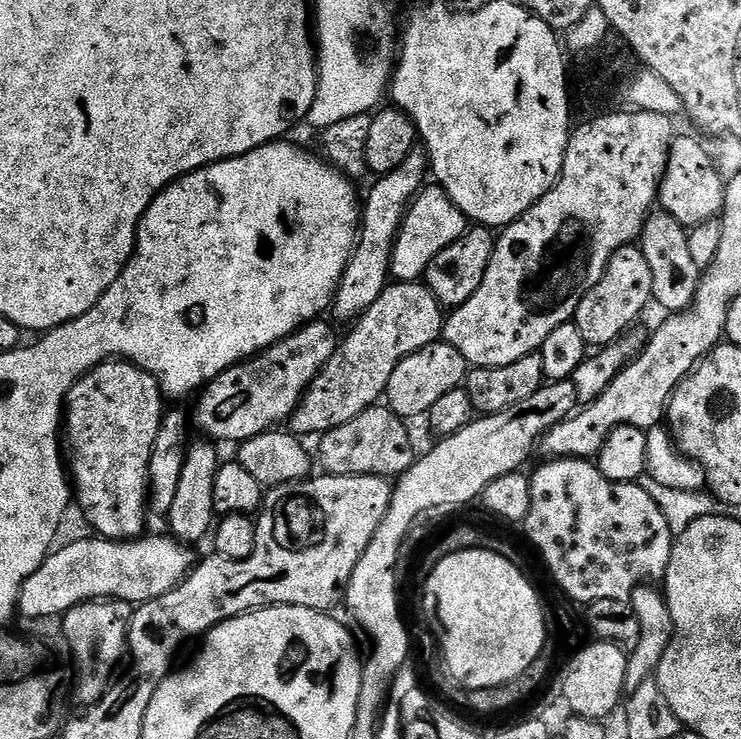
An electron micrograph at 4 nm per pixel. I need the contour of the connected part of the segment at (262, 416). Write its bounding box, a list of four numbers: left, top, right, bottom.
[194,318,338,442]

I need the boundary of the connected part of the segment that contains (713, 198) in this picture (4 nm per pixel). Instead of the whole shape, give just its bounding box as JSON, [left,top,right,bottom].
[658,138,725,226]

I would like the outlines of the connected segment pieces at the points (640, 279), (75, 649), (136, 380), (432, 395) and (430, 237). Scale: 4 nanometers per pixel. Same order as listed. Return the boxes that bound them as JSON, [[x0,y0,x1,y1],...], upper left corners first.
[[574,246,652,350],[64,598,133,706],[62,358,166,540],[386,342,470,418],[391,188,469,282]]

